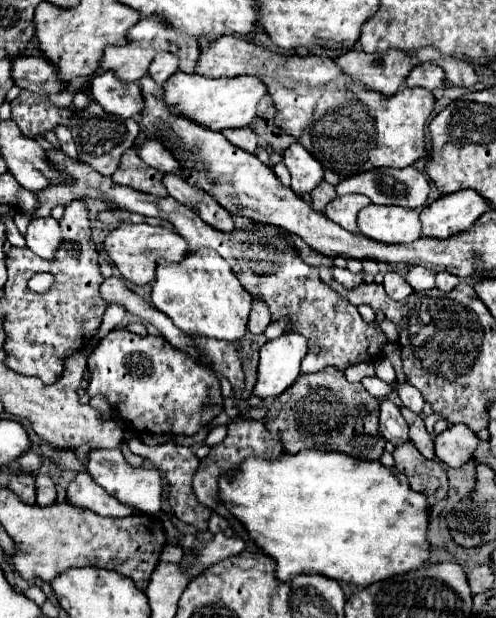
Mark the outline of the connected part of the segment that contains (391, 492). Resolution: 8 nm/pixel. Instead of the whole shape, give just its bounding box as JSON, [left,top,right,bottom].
[219,450,431,586]

